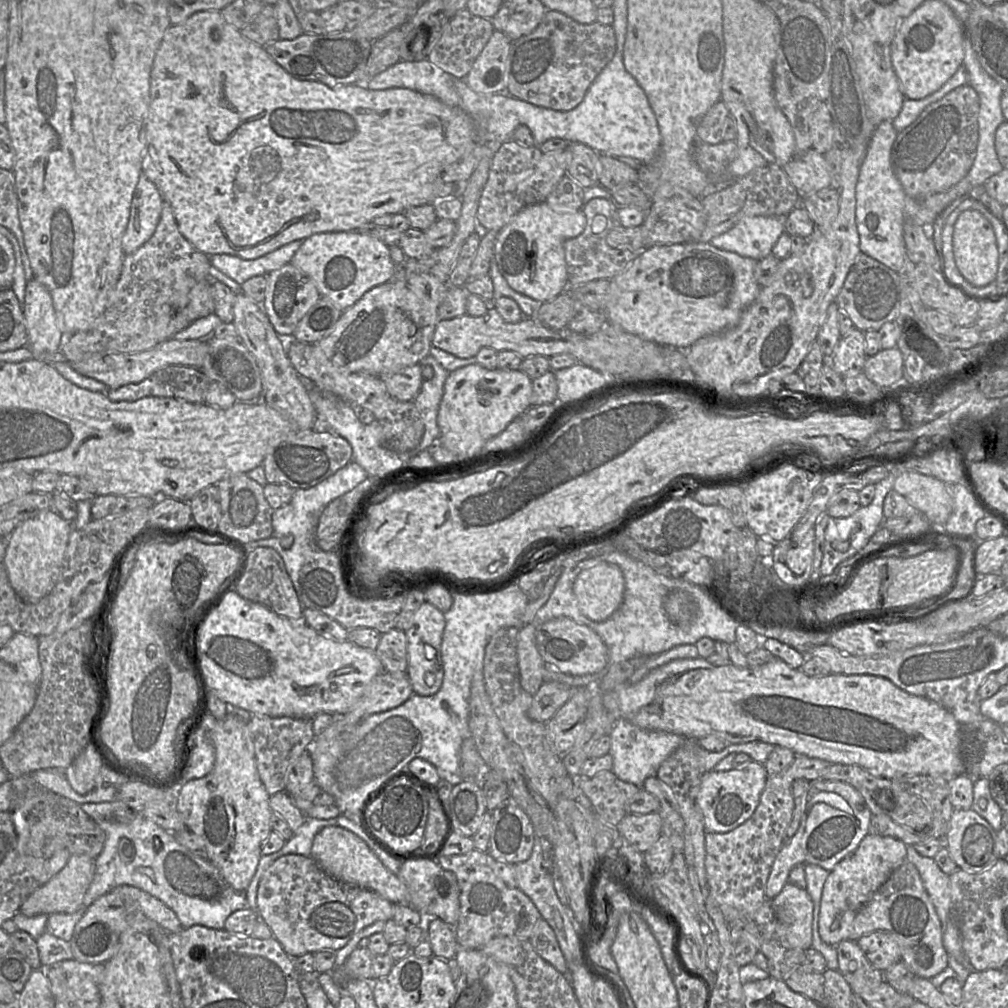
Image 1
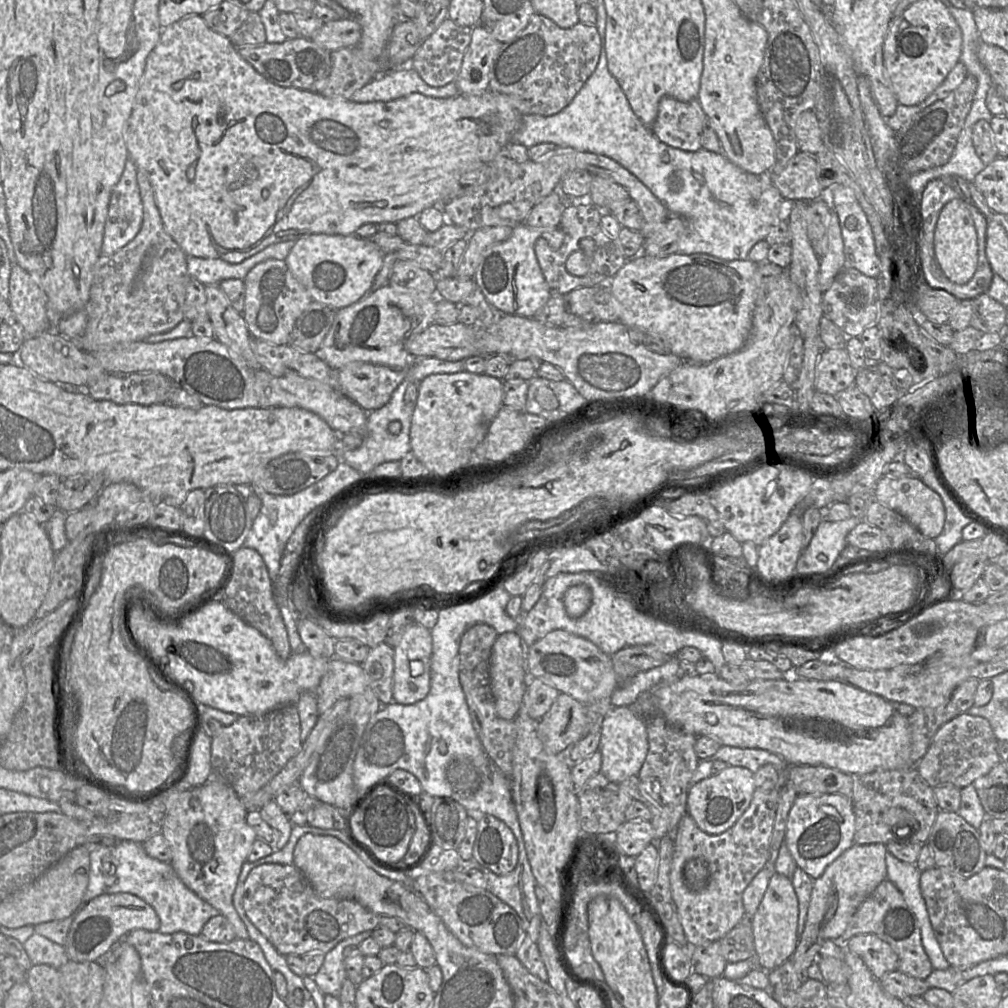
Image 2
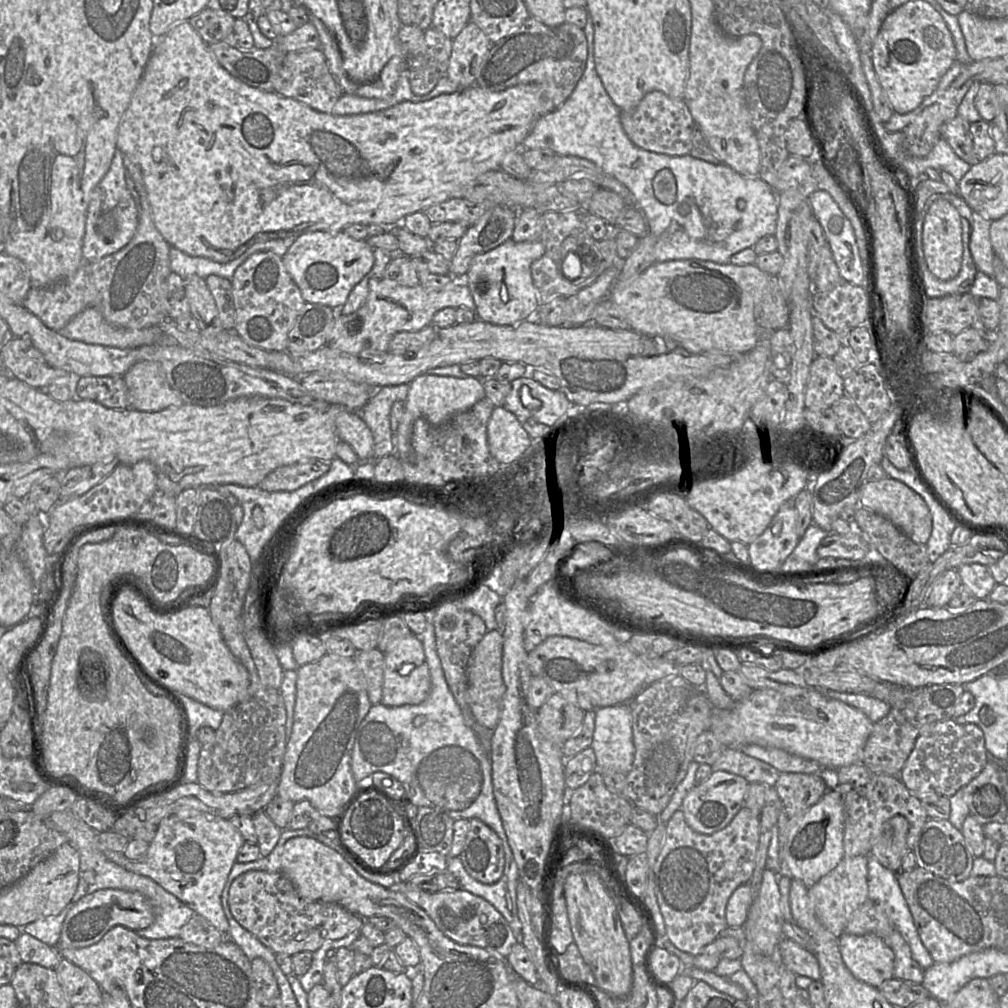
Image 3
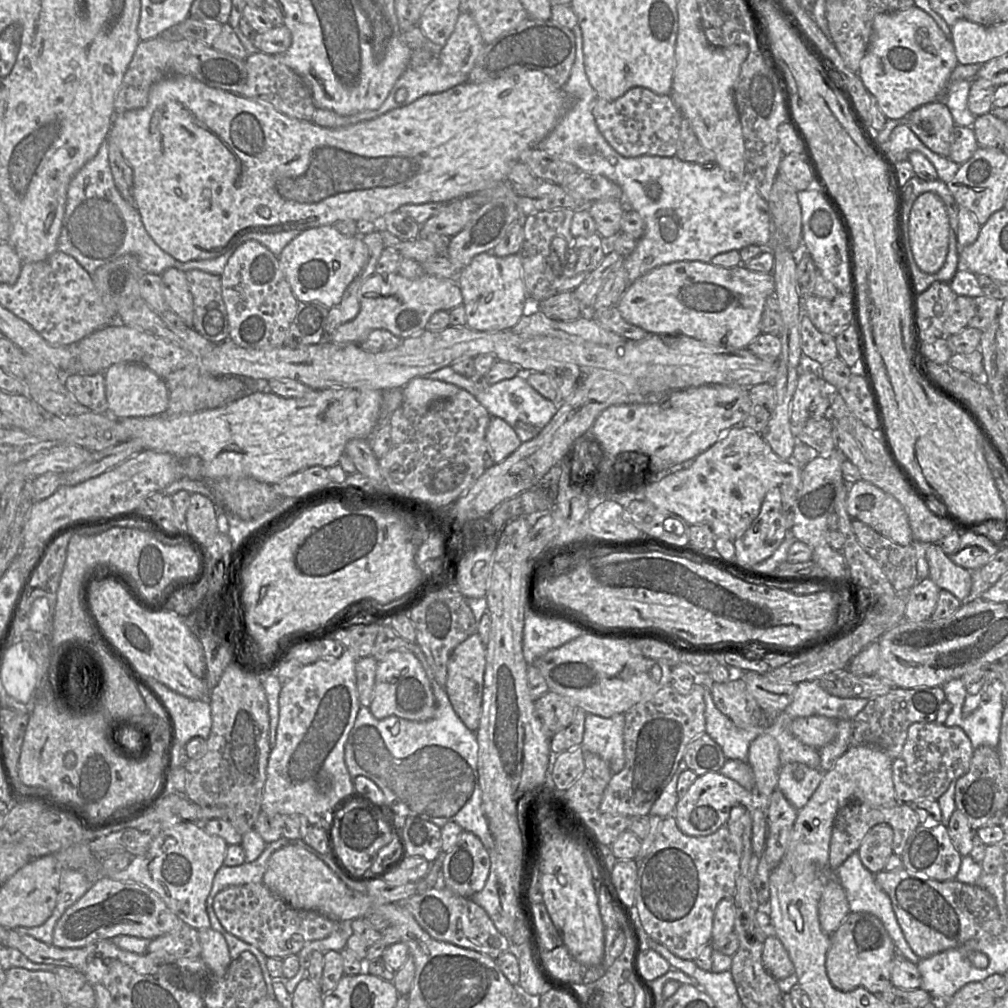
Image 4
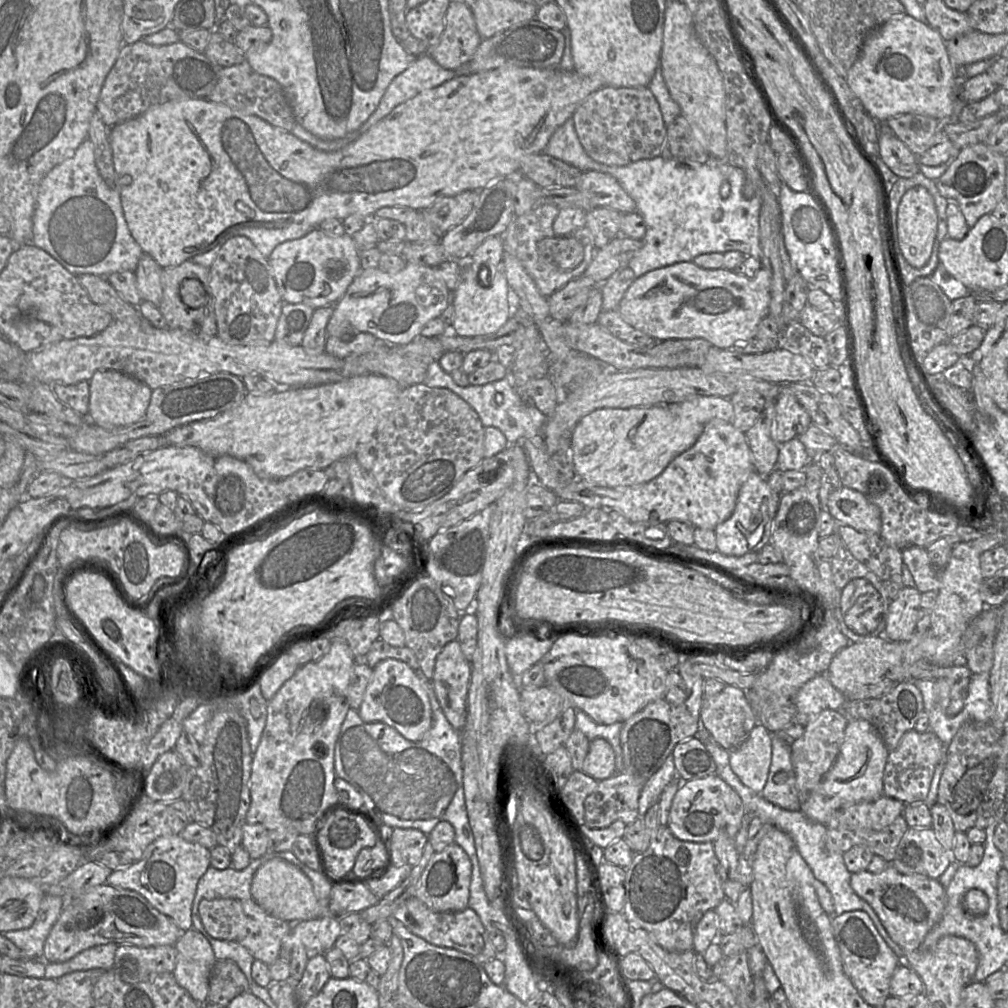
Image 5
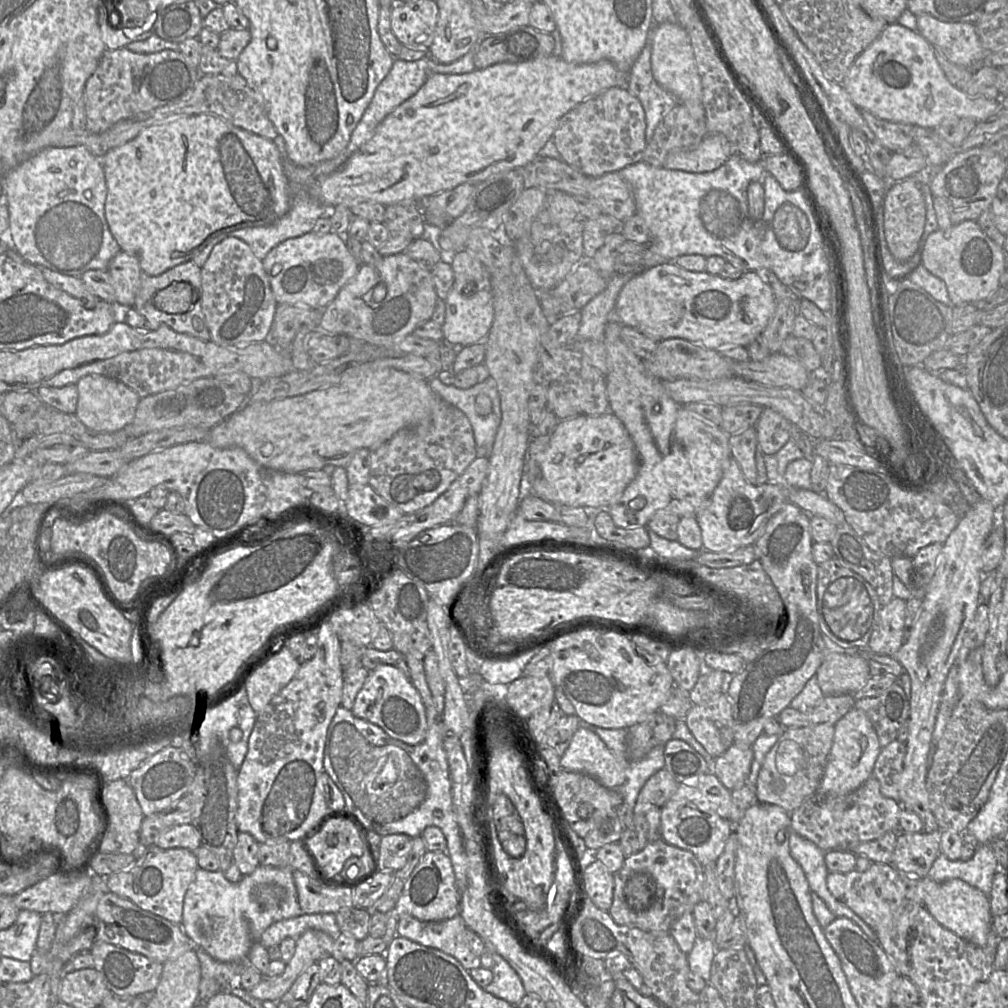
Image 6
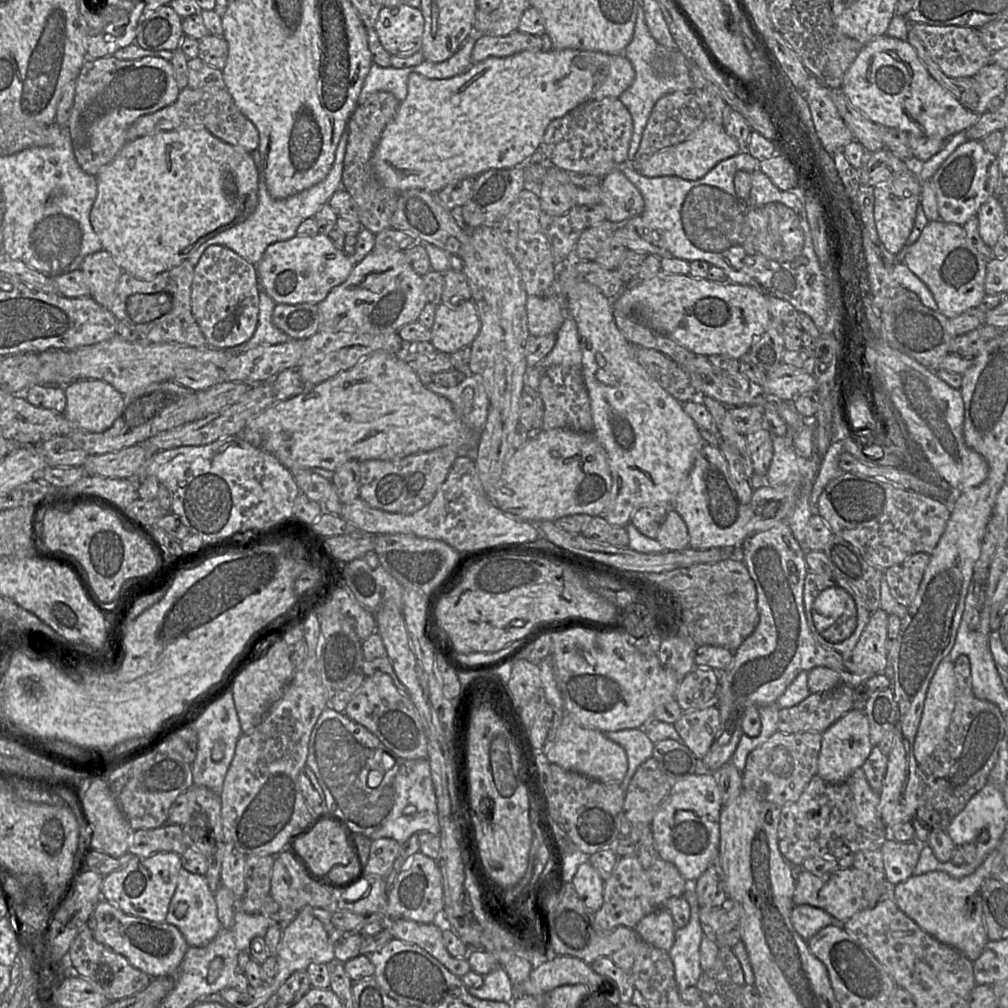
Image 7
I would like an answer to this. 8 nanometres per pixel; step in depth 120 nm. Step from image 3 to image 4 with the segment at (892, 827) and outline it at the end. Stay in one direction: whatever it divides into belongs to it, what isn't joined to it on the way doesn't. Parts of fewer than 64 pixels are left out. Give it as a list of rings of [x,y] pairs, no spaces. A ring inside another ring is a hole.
[[[882,823],[874,826],[864,837],[857,853],[871,873],[884,871],[888,858],[893,855],[893,836],[891,826]]]

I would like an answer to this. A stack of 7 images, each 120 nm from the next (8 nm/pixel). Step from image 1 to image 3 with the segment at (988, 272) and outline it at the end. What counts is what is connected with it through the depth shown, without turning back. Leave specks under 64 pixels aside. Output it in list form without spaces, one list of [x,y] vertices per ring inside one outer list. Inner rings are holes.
[[[936,199],[929,206],[922,226],[922,249],[929,271],[940,280],[955,278],[962,262],[962,223],[956,208],[945,199]]]

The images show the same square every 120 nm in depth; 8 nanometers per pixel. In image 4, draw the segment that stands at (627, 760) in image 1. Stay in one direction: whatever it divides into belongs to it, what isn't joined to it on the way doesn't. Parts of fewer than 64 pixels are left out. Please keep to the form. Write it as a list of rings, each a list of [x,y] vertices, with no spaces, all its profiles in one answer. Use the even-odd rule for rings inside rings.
[[[587,714],[581,748],[598,755],[610,767],[613,774],[625,766],[624,750],[625,714],[610,718]]]

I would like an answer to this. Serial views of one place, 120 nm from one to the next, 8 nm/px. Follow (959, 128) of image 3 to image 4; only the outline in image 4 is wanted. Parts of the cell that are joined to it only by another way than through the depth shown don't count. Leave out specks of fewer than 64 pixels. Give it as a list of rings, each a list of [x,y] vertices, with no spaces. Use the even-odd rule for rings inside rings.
[[[944,101],[918,107],[906,116],[905,124],[932,152],[948,157],[955,123]]]

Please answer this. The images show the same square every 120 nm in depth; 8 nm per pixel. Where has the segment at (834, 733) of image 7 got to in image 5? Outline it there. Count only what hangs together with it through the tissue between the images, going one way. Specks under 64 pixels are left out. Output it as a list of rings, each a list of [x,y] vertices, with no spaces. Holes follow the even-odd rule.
[[[866,720],[848,721],[843,743],[831,769],[801,804],[801,812],[811,821],[826,825],[838,809],[883,796],[883,775],[889,751],[877,731]]]

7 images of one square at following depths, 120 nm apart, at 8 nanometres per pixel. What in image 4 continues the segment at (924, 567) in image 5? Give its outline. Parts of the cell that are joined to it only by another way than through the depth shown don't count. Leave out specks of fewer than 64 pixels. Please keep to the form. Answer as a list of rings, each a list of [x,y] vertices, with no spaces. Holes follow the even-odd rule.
[[[939,543],[931,544],[927,548],[926,556],[929,564],[928,578],[930,578],[941,590],[952,593],[961,601],[966,601],[971,590],[972,572],[956,565],[951,560],[950,556],[943,552]]]

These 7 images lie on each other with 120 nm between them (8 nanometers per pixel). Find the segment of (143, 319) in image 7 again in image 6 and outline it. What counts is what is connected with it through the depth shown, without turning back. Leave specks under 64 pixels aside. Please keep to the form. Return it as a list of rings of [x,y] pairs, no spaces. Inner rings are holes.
[[[173,282],[153,297],[154,306],[168,314],[182,314],[192,306],[193,288],[187,282]]]

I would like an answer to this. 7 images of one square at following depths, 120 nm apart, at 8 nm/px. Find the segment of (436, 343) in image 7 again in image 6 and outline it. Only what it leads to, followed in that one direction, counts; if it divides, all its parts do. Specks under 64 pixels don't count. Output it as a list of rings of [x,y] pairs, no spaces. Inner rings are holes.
[[[451,288],[444,303],[445,319],[441,328],[447,343],[465,347],[485,340],[494,319],[490,288],[468,296]]]

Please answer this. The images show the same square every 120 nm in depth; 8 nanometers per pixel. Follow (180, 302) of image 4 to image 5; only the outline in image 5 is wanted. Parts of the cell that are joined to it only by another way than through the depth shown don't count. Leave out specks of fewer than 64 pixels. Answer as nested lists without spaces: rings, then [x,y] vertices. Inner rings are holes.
[[[144,253],[134,271],[136,285],[142,301],[158,307],[163,297],[161,274],[164,269],[149,255]]]

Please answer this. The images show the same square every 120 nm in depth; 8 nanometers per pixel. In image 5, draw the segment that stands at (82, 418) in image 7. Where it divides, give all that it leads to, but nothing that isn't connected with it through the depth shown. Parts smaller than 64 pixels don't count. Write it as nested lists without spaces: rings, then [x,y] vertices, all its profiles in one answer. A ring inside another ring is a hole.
[[[97,370],[89,380],[88,419],[94,424],[114,429],[140,421],[146,414],[152,389],[135,378],[115,370]]]

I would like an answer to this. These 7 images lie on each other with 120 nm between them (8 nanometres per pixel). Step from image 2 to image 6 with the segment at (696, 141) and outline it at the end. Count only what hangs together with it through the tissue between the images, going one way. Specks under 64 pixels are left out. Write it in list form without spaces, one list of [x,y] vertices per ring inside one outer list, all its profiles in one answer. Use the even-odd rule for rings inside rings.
[[[625,86],[612,87],[566,113],[552,139],[561,159],[590,178],[619,172],[642,161],[648,143],[645,112],[640,101]]]

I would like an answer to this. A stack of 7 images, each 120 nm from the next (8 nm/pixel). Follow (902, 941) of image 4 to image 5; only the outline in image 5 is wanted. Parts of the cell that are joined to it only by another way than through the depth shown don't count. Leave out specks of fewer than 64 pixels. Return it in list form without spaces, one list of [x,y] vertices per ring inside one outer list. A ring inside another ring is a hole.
[[[700,725],[697,734],[695,735],[708,749],[712,758],[716,763],[716,775],[722,778],[729,786],[731,786],[743,801],[747,813],[752,813],[758,817],[762,824],[770,824],[784,831],[789,837],[794,840],[797,850],[811,868],[815,878],[822,882],[831,893],[834,906],[834,914],[841,915],[848,911],[864,911],[872,919],[877,931],[884,939],[888,947],[895,953],[899,959],[899,964],[903,962],[904,950],[894,942],[888,935],[885,927],[881,923],[879,917],[873,908],[862,898],[860,898],[850,886],[851,873],[846,868],[843,853],[830,853],[826,848],[827,827],[826,825],[809,820],[801,810],[789,811],[779,806],[773,805],[765,800],[760,794],[755,793],[750,788],[746,787],[736,774],[732,771],[729,763],[730,752],[720,747],[716,742],[705,740],[700,734]]]

